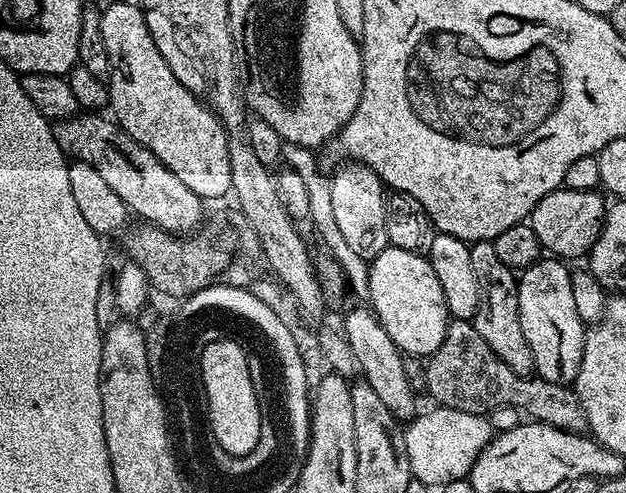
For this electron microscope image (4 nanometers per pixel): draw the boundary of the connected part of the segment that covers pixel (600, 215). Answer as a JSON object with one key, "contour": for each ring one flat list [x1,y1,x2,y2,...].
{"contour":[[563,186,554,189,534,206,530,223,541,249,565,262,587,257,604,225,605,197,599,191,570,190]]}

